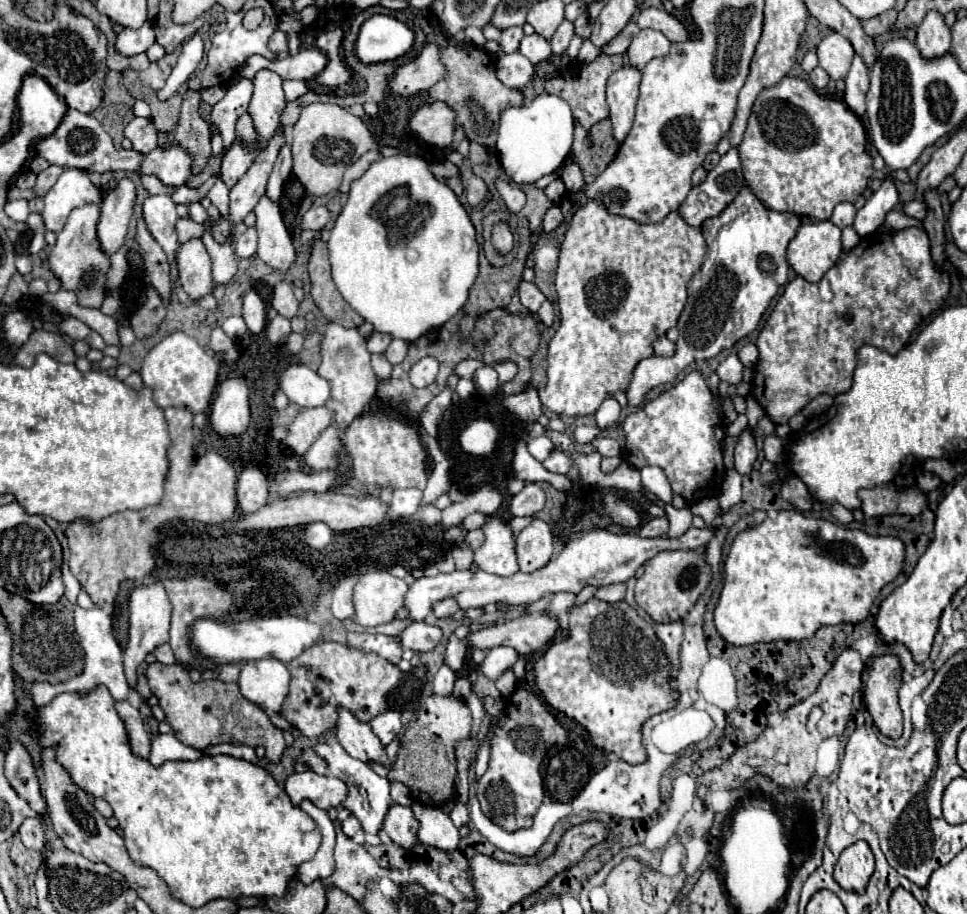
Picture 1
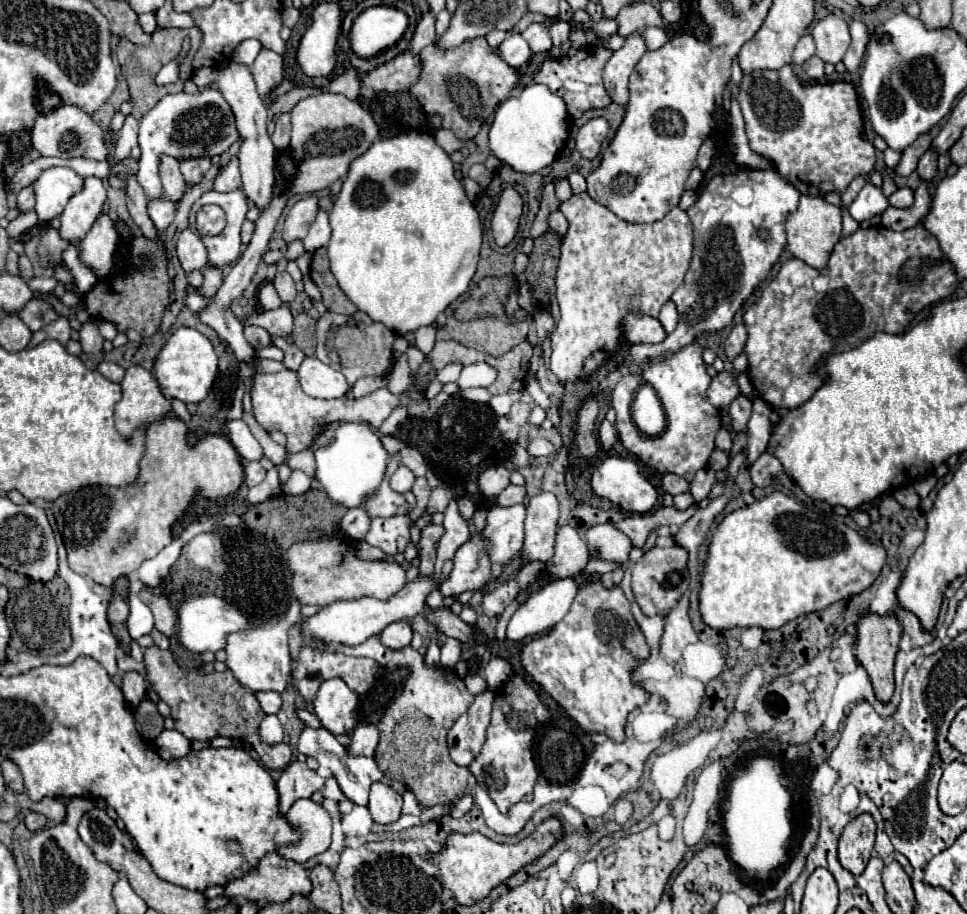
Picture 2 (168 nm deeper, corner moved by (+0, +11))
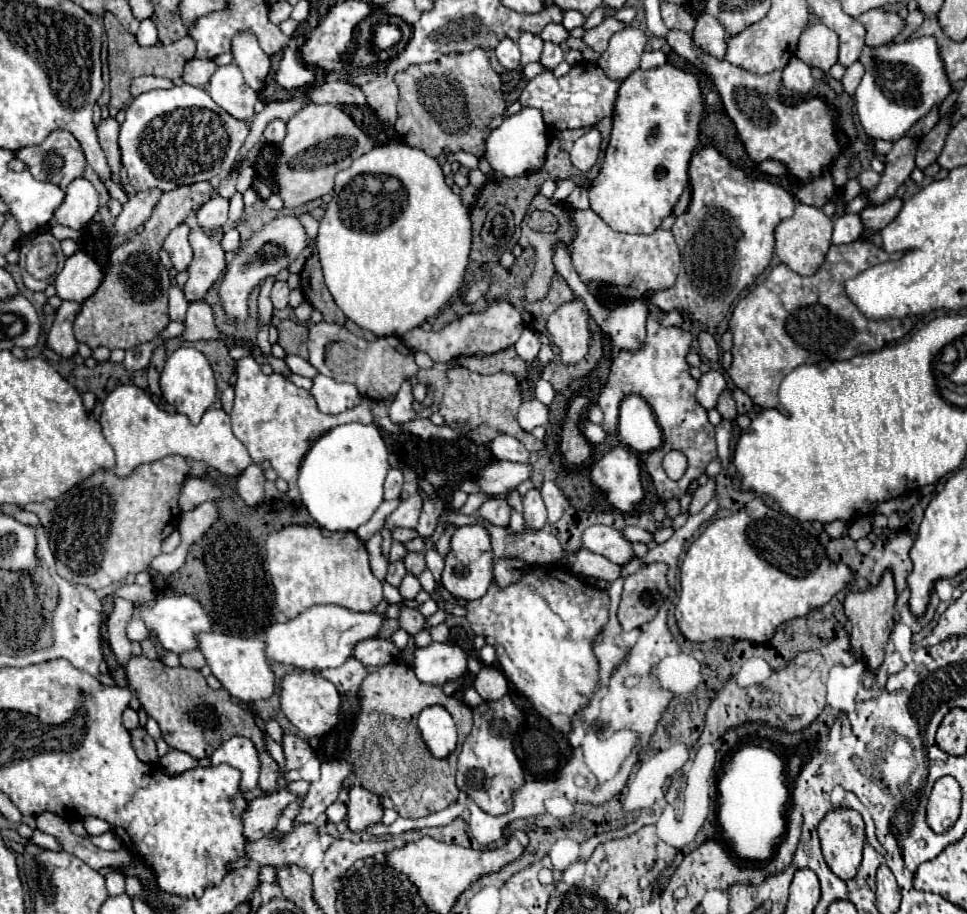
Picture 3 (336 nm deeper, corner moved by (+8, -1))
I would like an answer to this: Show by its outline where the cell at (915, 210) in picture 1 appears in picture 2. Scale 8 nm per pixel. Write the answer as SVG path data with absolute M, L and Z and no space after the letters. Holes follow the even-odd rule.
M901 187L897 189L891 197L889 197L889 203L893 207L911 207L913 205L913 189L911 187Z

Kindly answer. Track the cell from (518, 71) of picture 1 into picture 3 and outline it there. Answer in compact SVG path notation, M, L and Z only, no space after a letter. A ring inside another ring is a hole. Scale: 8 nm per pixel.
M501 39L499 45L493 49L493 53L497 55L499 63L505 67L505 69L517 69L519 67L519 47L513 39Z

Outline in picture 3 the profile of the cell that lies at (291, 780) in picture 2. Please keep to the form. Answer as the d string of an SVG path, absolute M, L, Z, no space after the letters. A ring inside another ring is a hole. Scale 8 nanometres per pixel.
M279 789L275 793L267 793L249 801L243 813L243 825L245 825L243 833L247 841L257 841L267 833L271 833L277 827L281 811L293 801L295 795L289 789Z

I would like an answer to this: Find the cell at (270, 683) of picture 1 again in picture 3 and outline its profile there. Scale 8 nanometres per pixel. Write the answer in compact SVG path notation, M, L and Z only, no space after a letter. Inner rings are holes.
M199 633L199 651L205 655L207 665L211 667L213 675L223 683L223 687L237 697L239 701L259 701L259 699L269 699L275 689L275 677L269 667L269 661L265 657L264 637L259 639L241 639L233 635L223 635L223 633Z

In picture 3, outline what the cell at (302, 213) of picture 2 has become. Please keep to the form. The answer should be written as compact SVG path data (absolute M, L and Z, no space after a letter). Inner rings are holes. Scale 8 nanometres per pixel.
M295 215L277 217L257 231L245 247L241 247L235 257L227 263L225 275L219 287L219 301L227 315L227 323L245 323L249 317L249 293L261 285L267 277L277 277L279 271L287 269L307 247L307 233Z

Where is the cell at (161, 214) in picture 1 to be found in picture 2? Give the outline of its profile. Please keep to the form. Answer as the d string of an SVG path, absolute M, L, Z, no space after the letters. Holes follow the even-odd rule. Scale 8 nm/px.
M205 87L199 89L199 93L175 93L165 95L141 121L139 121L139 147L141 147L141 159L139 159L139 171L137 181L143 187L147 201L149 201L149 217L155 223L155 227L163 233L177 213L175 203L161 200L163 187L159 185L159 155L195 155L195 157L213 157L227 151L237 141L235 121L233 113L223 99L223 95L213 89Z

